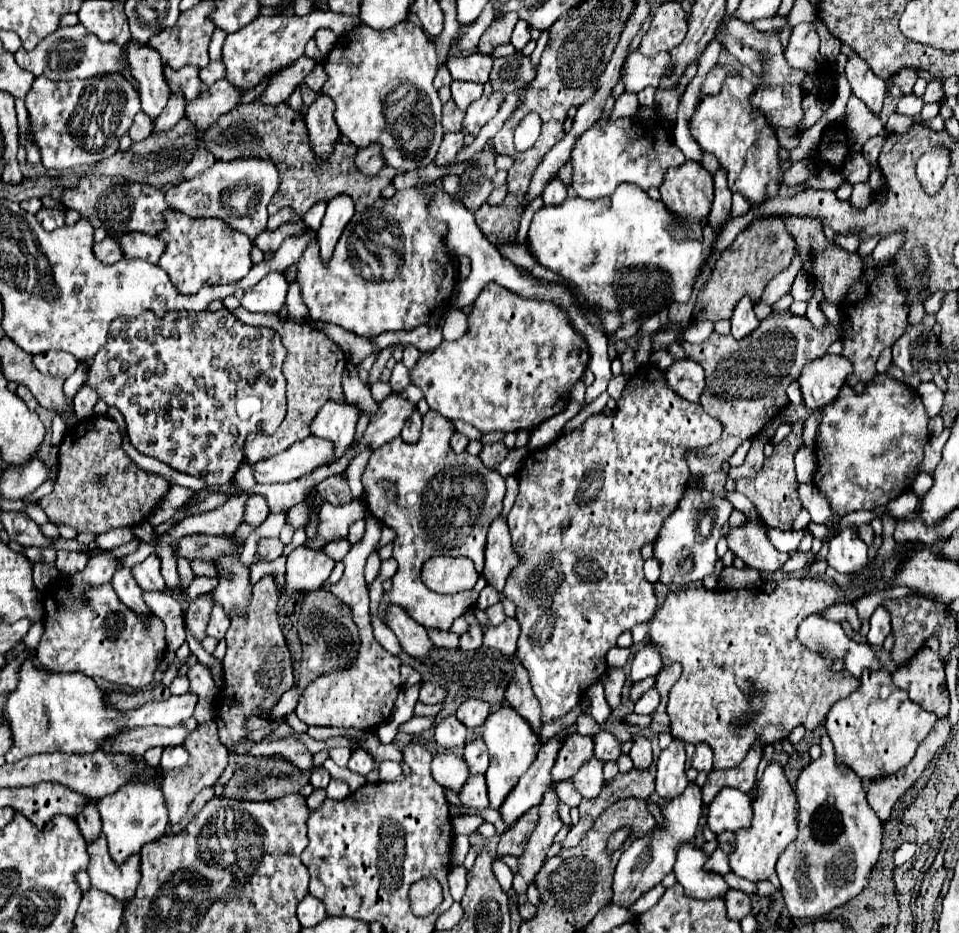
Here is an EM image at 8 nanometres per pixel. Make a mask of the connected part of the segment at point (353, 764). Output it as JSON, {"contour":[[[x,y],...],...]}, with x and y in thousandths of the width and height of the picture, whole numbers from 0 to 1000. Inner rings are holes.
{"contour":[[[372,803],[366,807],[366,814],[364,814],[364,820],[362,820],[368,829],[374,829],[374,831],[383,831],[387,829],[391,822],[393,822],[393,816],[389,814],[387,807],[383,807],[381,803]]]}

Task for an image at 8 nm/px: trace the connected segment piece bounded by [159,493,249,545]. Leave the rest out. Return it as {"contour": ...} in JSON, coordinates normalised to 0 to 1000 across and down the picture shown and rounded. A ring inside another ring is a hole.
{"contour":[[[243,531],[235,541],[210,550],[210,552],[197,552],[191,558],[187,558],[182,565],[178,565],[174,571],[166,574],[168,582],[187,582],[189,576],[197,571],[218,571],[218,573],[239,573],[243,571],[255,556],[255,539],[260,531]]]}

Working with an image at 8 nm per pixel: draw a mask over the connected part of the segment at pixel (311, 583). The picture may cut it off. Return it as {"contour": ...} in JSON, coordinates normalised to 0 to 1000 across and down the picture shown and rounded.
{"contour":[[[308,586],[299,597],[297,623],[291,629],[295,642],[312,642],[320,633],[331,633],[343,621],[349,601],[333,588]]]}

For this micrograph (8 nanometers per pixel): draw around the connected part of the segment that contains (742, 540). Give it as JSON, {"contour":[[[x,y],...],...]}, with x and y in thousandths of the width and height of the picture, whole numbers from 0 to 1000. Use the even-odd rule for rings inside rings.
{"contour":[[[779,556],[771,565],[760,565],[756,578],[764,595],[773,597],[779,608],[810,612],[823,599],[821,593],[814,593],[804,584],[800,565],[789,556]]]}

